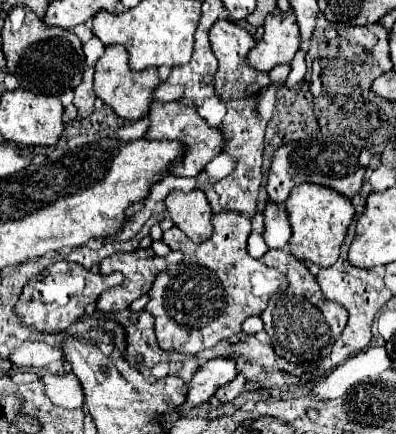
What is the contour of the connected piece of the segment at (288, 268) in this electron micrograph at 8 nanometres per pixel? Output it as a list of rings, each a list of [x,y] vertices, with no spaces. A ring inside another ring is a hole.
[[[269,250],[261,262],[265,266],[277,268],[289,280],[289,288],[283,294],[271,296],[267,310],[261,314],[265,332],[271,336],[275,352],[293,364],[307,364],[329,356],[333,342],[341,336],[343,326],[347,324],[347,310],[323,296],[317,278],[293,254],[283,250]]]

